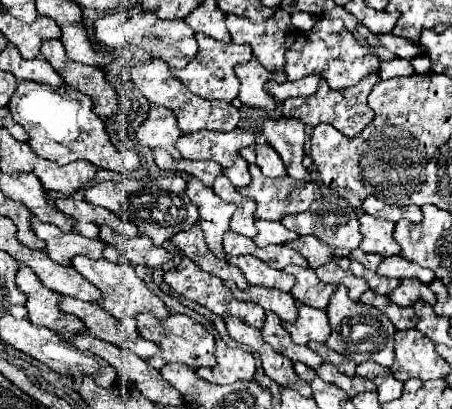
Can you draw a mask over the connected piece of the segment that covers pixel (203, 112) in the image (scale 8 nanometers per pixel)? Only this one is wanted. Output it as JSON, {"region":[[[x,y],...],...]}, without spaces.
{"region":[[[161,58],[137,64],[133,68],[129,68],[131,80],[135,84],[135,88],[141,90],[141,94],[155,106],[165,106],[169,110],[175,112],[177,120],[179,120],[179,128],[183,134],[191,134],[197,130],[221,130],[221,132],[229,132],[237,126],[240,121],[240,110],[237,110],[231,102],[207,102],[203,98],[197,98],[195,94],[189,94],[189,90],[185,90],[185,86],[181,86],[181,82],[177,82],[177,78],[173,78],[169,74],[169,66],[167,62],[161,62]]]}

